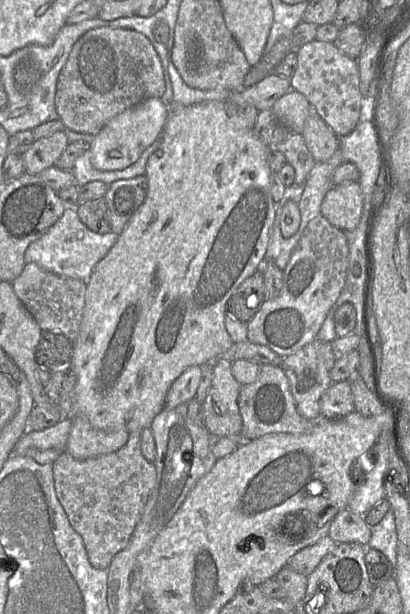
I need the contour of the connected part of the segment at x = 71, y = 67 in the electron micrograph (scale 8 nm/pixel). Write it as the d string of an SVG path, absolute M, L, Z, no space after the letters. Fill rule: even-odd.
M124 28L88 30L73 45L57 81L55 107L66 129L95 136L112 118L165 92L162 63L150 40Z

